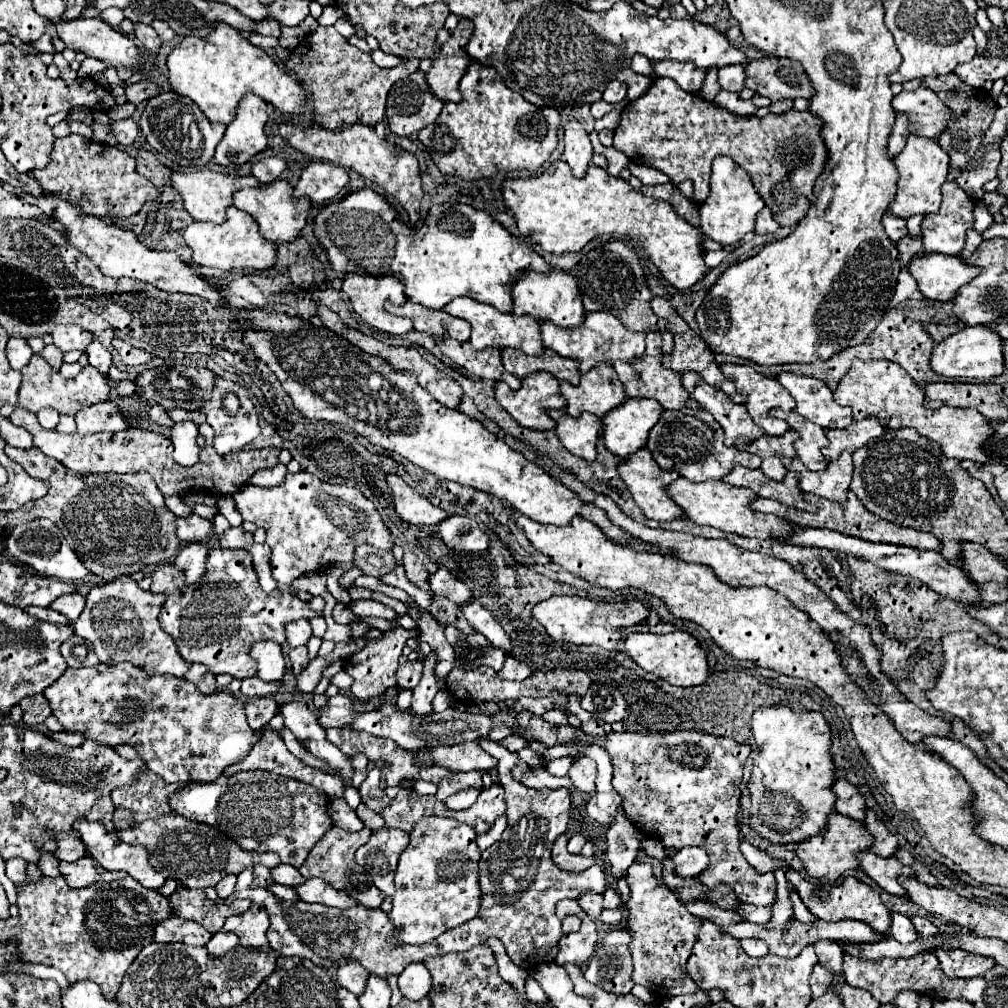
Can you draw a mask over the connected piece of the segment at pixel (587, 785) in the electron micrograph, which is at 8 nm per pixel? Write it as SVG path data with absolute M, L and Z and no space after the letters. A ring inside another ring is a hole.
M576 759L568 769L570 781L578 791L584 791L588 797L594 795L594 779L596 779L596 763L592 759Z

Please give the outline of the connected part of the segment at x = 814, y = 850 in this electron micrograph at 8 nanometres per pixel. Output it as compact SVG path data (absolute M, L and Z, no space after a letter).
M832 813L830 819L828 819L826 835L818 835L814 839L808 839L806 843L798 843L796 845L796 855L804 863L806 873L810 877L816 877L816 879L828 877L828 881L836 881L842 873L860 867L860 861L856 859L856 853L868 851L872 847L872 841L874 839L866 831L864 823L848 819L846 815L840 815L840 813Z

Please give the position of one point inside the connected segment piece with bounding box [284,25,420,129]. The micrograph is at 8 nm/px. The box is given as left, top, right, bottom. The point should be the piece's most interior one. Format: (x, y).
(346, 86)

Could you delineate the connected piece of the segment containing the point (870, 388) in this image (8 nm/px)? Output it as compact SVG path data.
M854 361L854 367L848 371L846 379L838 383L834 391L834 399L840 405L848 405L854 413L854 419L860 421L864 417L876 417L888 429L914 427L920 435L936 441L946 457L956 459L972 459L976 463L994 463L986 453L984 445L994 435L994 429L988 425L988 419L974 409L952 409L942 405L932 411L924 407L924 391L914 379L896 363L890 361Z

